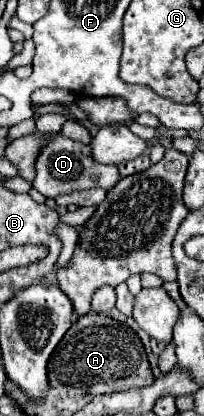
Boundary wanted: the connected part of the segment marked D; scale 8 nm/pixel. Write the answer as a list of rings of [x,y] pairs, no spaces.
[[[61,133],[53,135],[51,141],[47,143],[47,147],[43,147],[43,153],[39,153],[35,167],[37,167],[37,175],[35,175],[33,187],[49,199],[55,199],[57,195],[69,195],[73,191],[95,189],[95,187],[109,191],[121,179],[117,165],[103,165],[91,157],[91,145],[77,143]]]

